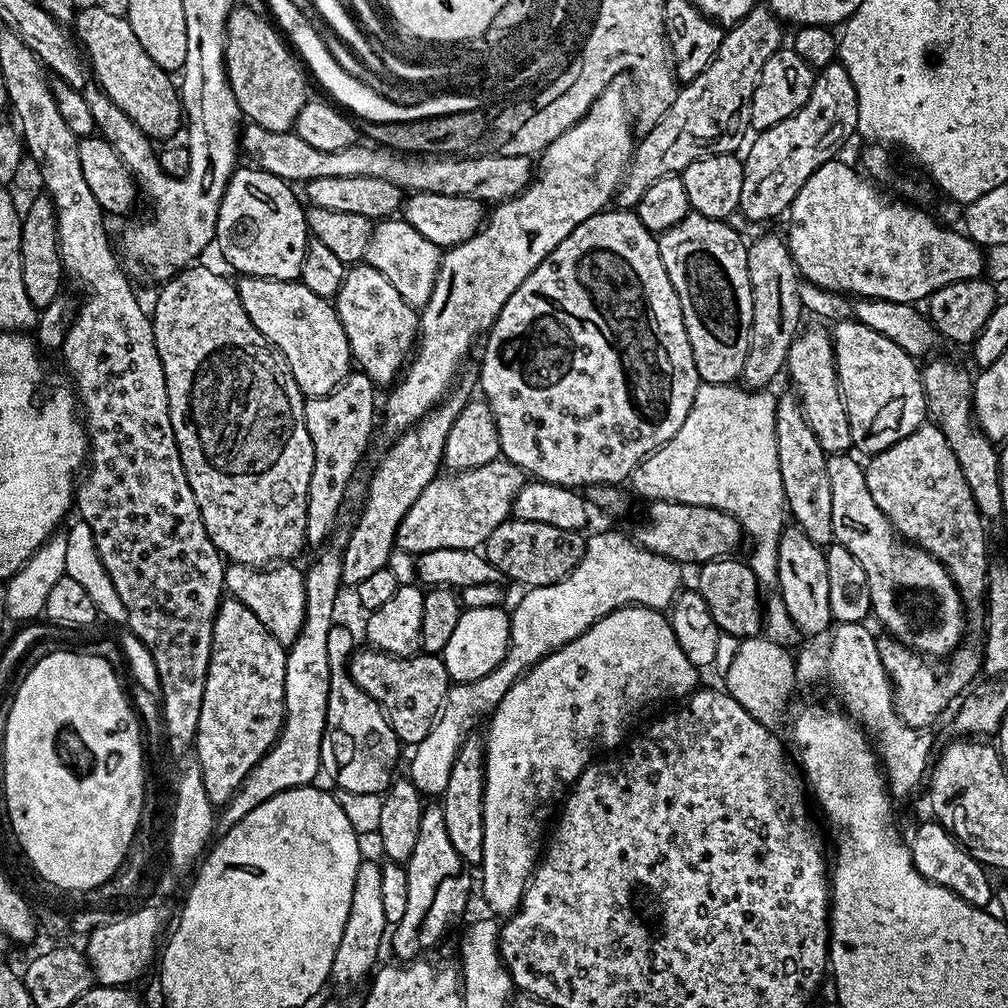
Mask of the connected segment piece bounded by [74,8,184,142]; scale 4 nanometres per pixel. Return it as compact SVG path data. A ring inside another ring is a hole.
M84 8L81 12L79 9L75 13L75 24L75 39L82 45L83 55L90 65L94 79L102 91L112 99L114 106L118 106L118 110L122 110L122 114L126 114L126 118L130 118L130 122L134 122L138 126L138 130L148 136L150 141L171 141L175 137L172 135L179 130L180 123L184 120L184 108L180 105L180 96L176 93L175 82L172 81L175 79L165 68L158 66L158 62L154 62L154 58L150 58L150 54L146 54L146 50L142 50L142 42L138 42L127 15L120 13L119 16L118 13L111 12L108 8Z

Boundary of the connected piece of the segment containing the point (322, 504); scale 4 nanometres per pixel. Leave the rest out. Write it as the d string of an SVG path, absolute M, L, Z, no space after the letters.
M349 372L341 384L330 394L305 399L304 417L310 442L314 442L314 470L310 474L310 490L306 502L307 543L320 546L336 528L344 499L348 496L348 483L372 440L372 423L378 420L378 385L364 372Z

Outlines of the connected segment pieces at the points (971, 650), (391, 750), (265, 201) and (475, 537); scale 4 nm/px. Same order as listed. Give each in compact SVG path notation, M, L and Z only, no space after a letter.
M887 634L879 637L878 653L881 655L882 665L892 684L893 706L902 722L914 728L931 729L935 720L947 710L948 703L969 691L968 683L976 675L978 677L981 675L982 652L977 645L975 648L968 643L961 643L960 647L949 652L943 662L933 662L921 653L913 652L906 645L899 644Z
M333 626L328 636L330 649L330 702L326 706L326 730L322 734L323 775L332 776L337 789L345 788L354 794L383 793L394 779L392 771L400 756L402 745L394 734L384 712L370 694L353 682L346 671L345 657L340 657L340 628Z
M255 166L247 167L237 167L228 180L218 210L215 243L244 276L299 281L310 239L305 205L292 193L289 181Z
M503 458L486 462L474 470L441 474L418 494L398 526L396 548L419 554L426 550L479 549L490 538L490 530L512 516L512 502L526 482L526 474Z

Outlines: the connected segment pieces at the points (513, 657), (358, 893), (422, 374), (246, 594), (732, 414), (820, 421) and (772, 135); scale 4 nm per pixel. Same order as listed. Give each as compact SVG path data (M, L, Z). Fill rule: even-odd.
M596 532L584 541L584 553L574 566L558 582L550 586L538 586L529 588L523 594L524 597L510 608L508 621L510 622L510 642L502 662L488 676L483 676L477 680L465 680L456 682L449 687L443 706L440 707L440 715L437 716L434 726L430 726L430 734L422 738L411 749L412 761L408 764L407 779L420 791L421 797L440 798L446 790L446 782L450 782L450 770L454 770L454 762L458 758L458 750L464 744L464 739L473 731L479 716L487 717L496 711L498 702L506 696L506 690L515 680L520 679L528 669L533 668L544 656L549 656L554 650L561 648L566 642L578 638L594 622L606 618L619 608L655 608L657 610L671 609L673 603L681 591L680 584L681 565L675 564L670 558L660 554L654 554L637 544L629 535L622 536L618 532Z
M368 858L361 859L358 874L354 874L354 894L350 898L350 914L346 914L346 926L342 930L342 942L338 942L338 950L334 954L331 983L333 985L336 983L338 987L344 988L340 990L355 989L352 988L355 984L362 983L361 985L363 985L373 975L374 969L377 967L378 961L376 959L380 956L380 947L383 944L385 947L386 933L389 928L390 925L386 922L386 913L382 907L382 867L379 863L375 864Z
M619 83L609 84L607 90L592 103L590 110L570 130L559 133L556 141L543 152L534 172L534 179L524 191L509 200L499 201L483 225L466 242L455 244L441 255L440 269L430 298L419 309L418 343L396 383L391 385L388 401L382 404L382 424L388 438L395 438L419 422L448 395L461 371L464 359L476 340L476 335L491 328L496 315L506 306L510 294L522 286L524 279L563 242L586 218L605 211L620 191L628 163L634 151L634 120L628 116L628 104Z
M284 562L261 570L245 564L229 563L224 570L224 586L231 599L242 602L242 606L250 606L258 622L262 622L262 626L266 626L266 630L270 630L270 634L274 634L274 638L285 646L298 638L306 618L306 582L304 572L296 566L295 563Z
M702 382L694 394L690 414L686 414L686 422L682 422L682 430L678 430L678 434L674 434L674 438L670 438L670 442L662 445L657 452L650 453L630 477L631 491L645 496L645 501L669 500L694 506L710 506L735 518L743 535L752 539L752 557L747 557L746 563L752 567L757 582L762 586L776 583L778 542L786 527L786 501L782 490L782 474L778 470L777 397L770 393L768 390L749 390L735 383Z
M805 327L790 346L786 376L792 379L794 395L800 401L806 422L818 438L818 446L829 454L844 454L853 447L850 434L850 422L846 414L844 396L840 392L840 383L836 373L836 351L832 349L832 338L827 327Z
M833 62L819 69L815 73L812 82L812 93L802 106L790 118L782 118L778 126L770 126L757 131L751 137L746 151L742 156L744 173L742 174L742 198L740 199L739 211L745 215L747 221L765 222L780 216L791 209L794 198L798 198L798 190L806 186L806 178L818 170L826 162L837 159L841 155L840 147L856 136L858 126L858 94L854 90L854 82L850 82L850 74L846 72L843 64Z

